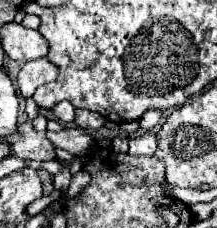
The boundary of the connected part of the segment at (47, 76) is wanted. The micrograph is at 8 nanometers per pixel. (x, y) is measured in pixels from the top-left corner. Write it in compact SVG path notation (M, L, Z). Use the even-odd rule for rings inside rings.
M39 58L39 60L33 60L33 62L25 62L23 68L19 70L19 76L17 76L17 84L19 84L19 90L25 98L33 96L33 92L55 80L55 74L57 74L57 68L47 60L47 58Z

